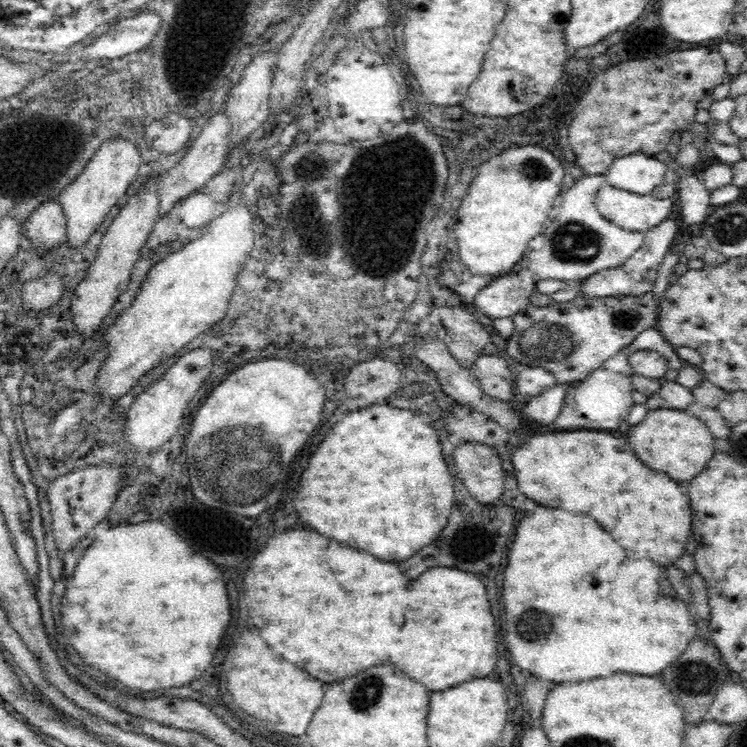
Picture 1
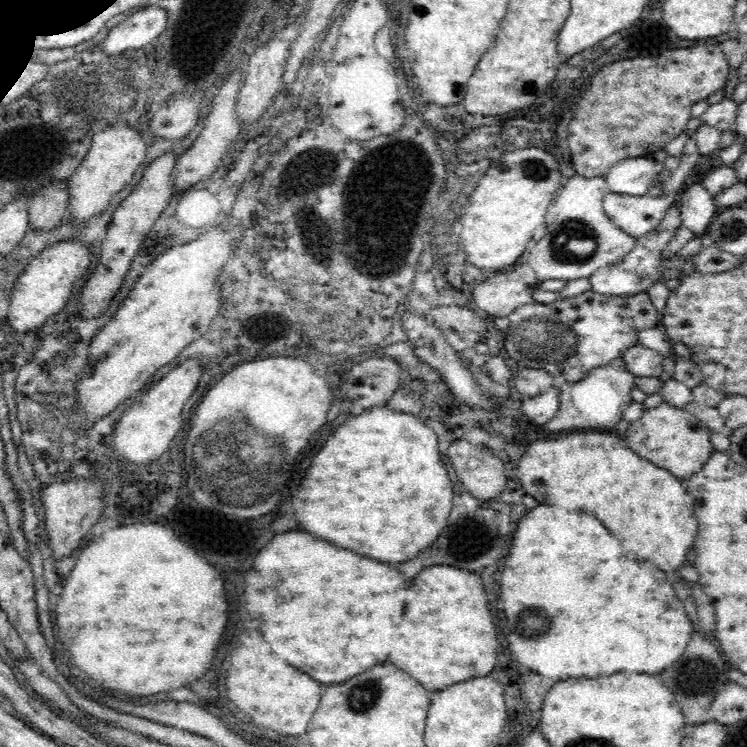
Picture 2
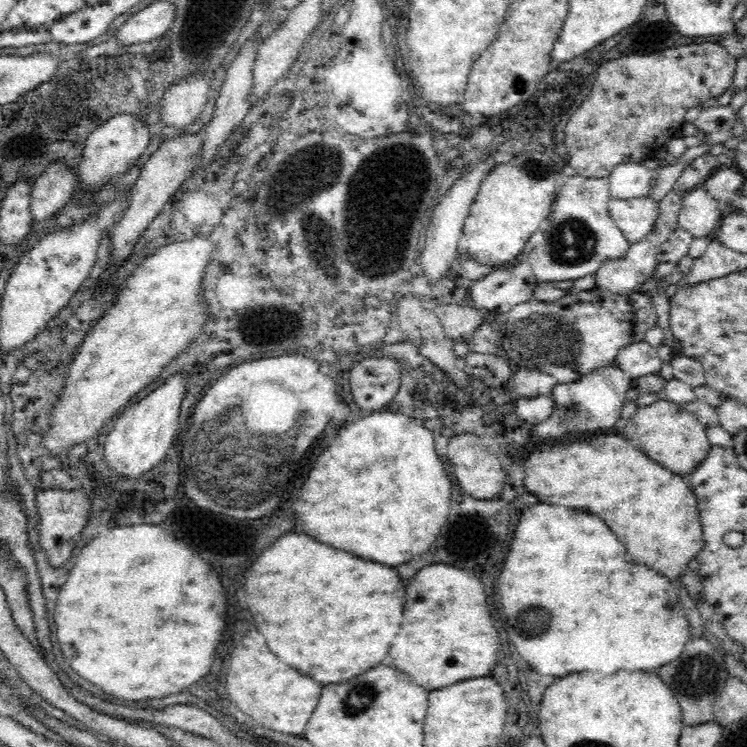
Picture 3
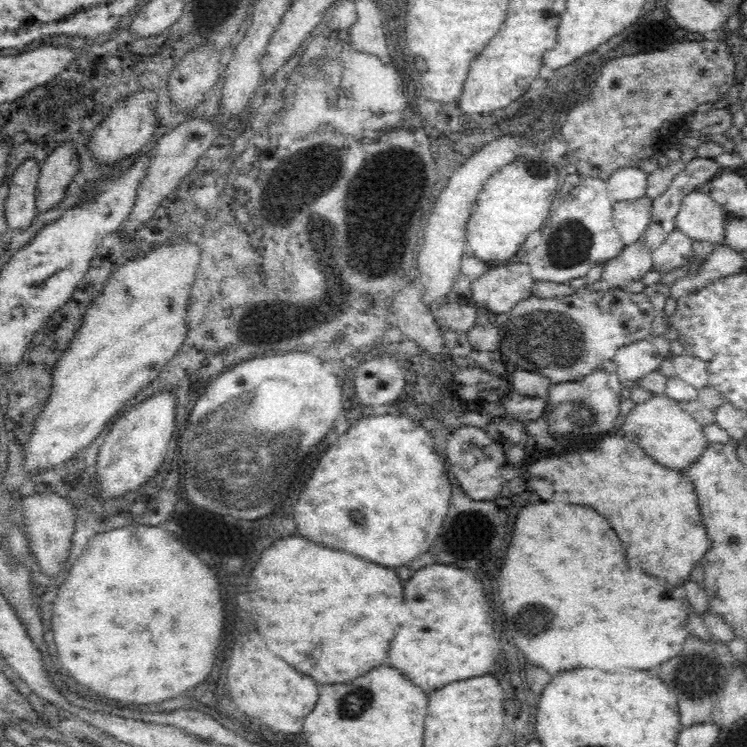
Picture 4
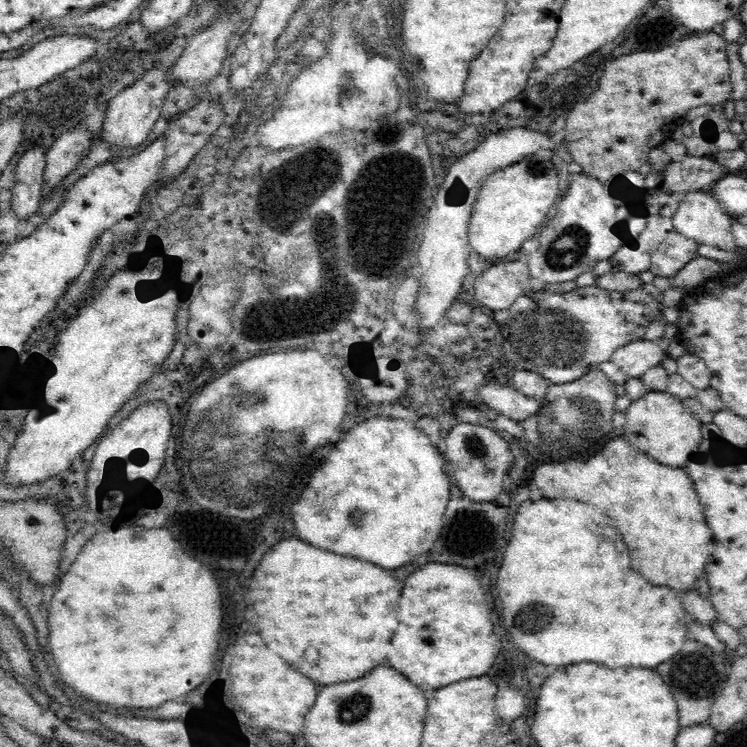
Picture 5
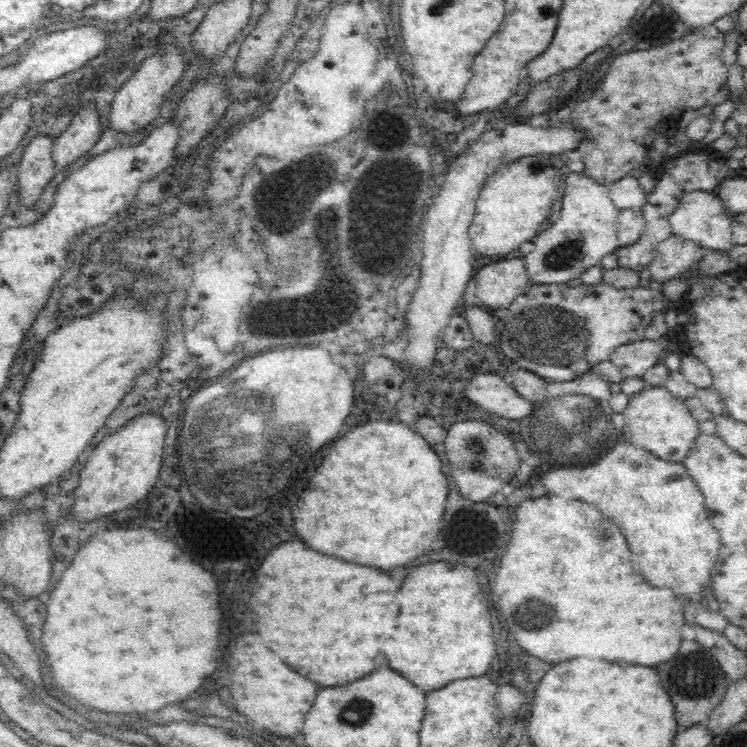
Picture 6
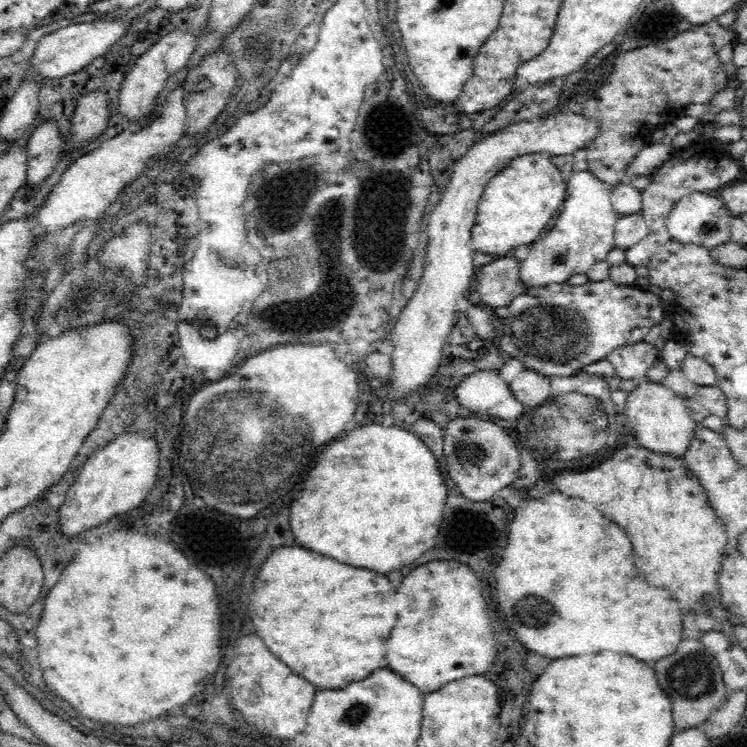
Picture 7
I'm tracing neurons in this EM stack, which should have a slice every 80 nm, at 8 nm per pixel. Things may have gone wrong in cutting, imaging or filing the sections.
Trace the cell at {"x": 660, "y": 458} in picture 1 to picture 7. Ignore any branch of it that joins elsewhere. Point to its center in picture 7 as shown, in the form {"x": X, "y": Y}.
{"x": 656, "y": 418}

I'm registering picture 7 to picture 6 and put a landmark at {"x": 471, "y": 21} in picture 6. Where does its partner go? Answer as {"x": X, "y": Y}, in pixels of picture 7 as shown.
{"x": 471, "y": 21}

